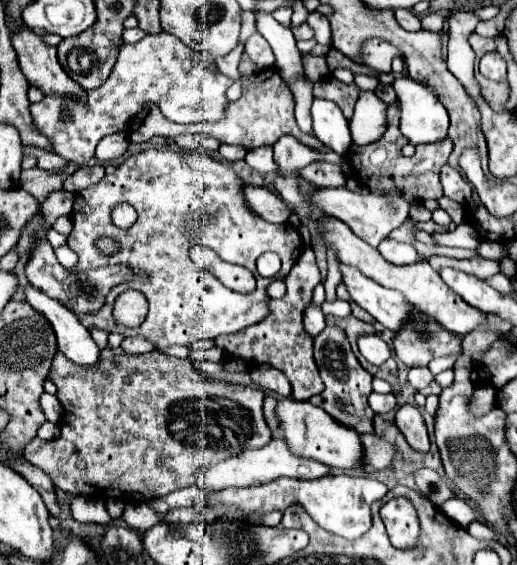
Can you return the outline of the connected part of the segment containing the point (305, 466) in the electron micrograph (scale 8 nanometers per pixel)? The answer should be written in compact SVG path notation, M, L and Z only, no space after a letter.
M279 438L279 440L271 440L263 448L241 452L239 456L231 456L231 458L219 462L217 466L209 468L207 472L201 472L199 480L197 480L197 486L211 488L211 490L223 490L223 488L231 488L231 486L237 486L237 488L241 488L241 486L259 486L259 484L277 480L281 476L299 478L299 480L313 480L313 478L321 478L321 476L327 476L327 474L331 474L331 468L327 468L325 464L319 464L315 460L295 456L287 448L285 440Z

